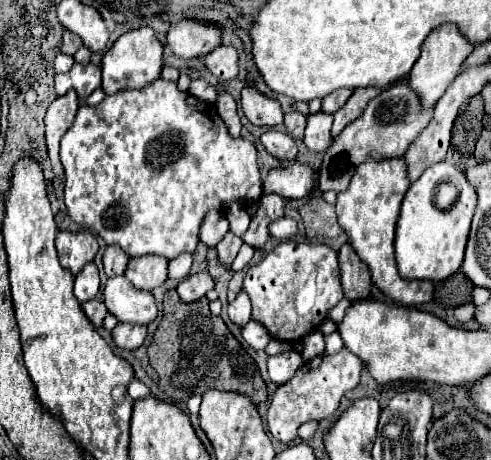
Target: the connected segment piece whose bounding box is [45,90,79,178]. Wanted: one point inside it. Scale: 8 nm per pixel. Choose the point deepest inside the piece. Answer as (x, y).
(62, 110)

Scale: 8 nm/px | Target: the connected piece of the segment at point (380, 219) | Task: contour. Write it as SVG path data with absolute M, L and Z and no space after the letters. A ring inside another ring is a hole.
M391 158L391 160L367 160L357 168L357 172L351 178L351 184L345 192L339 194L335 210L339 226L347 232L349 244L361 256L361 260L367 264L371 272L371 282L395 304L401 306L419 306L433 300L435 286L429 280L403 280L397 272L395 256L393 256L393 238L397 228L397 218L401 210L401 200L409 188L407 176L405 176L405 160L403 158Z

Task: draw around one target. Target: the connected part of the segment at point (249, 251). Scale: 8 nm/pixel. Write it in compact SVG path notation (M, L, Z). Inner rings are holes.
M243 244L243 248L239 250L237 258L233 260L233 266L231 266L231 268L233 268L235 272L239 272L239 270L241 270L241 268L243 268L243 266L245 266L249 260L251 260L253 252L255 252L255 248L253 248L253 246L247 246L247 244Z

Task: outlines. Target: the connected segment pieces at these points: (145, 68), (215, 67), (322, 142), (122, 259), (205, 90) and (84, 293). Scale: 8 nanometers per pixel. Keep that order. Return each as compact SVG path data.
M143 26L137 30L131 30L123 34L111 50L103 56L101 70L103 70L103 92L105 94L115 94L125 88L141 88L147 86L149 82L157 80L161 74L161 54L163 54L163 44L155 38L153 28Z
M233 46L215 48L205 56L205 66L221 80L233 80L239 76L239 52Z
M317 112L313 116L307 116L307 128L305 128L305 146L311 152L325 152L331 144L331 124L333 114Z
M115 244L115 246L107 246L105 254L103 254L103 266L105 266L105 274L107 278L111 276L121 276L127 268L129 256Z
M192 80L189 86L189 94L193 94L195 98L199 98L207 104L213 104L217 98L217 90L203 80Z
M91 262L75 276L75 296L83 304L99 294L99 272L97 266Z

